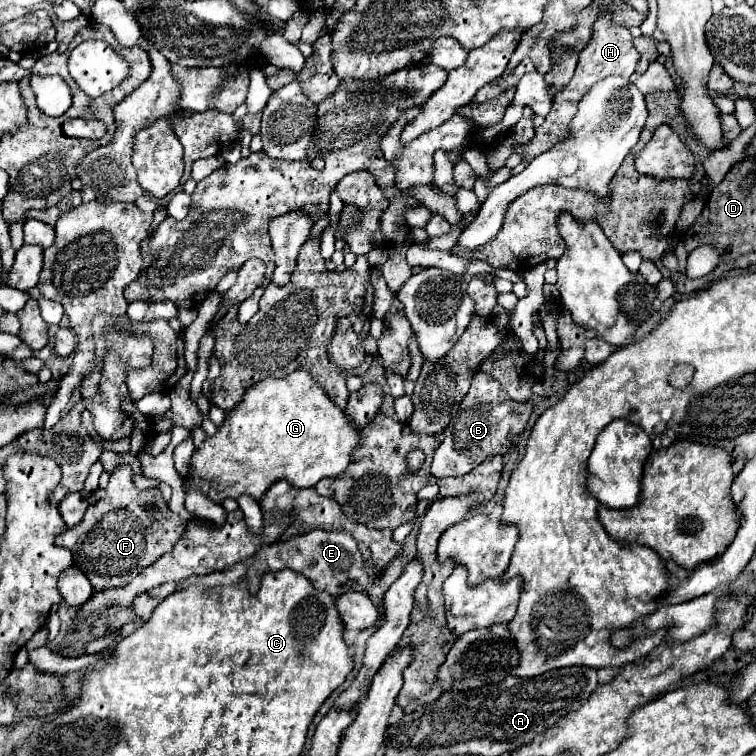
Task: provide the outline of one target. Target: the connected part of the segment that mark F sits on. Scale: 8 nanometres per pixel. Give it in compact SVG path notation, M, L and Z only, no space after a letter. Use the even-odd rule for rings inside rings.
M119 464L111 474L109 486L91 492L83 522L63 532L57 544L71 550L73 564L83 570L95 590L107 590L129 584L153 560L167 554L183 538L185 528L187 520L169 510L157 488L139 490L133 484L133 468L129 464ZM143 502L155 502L163 510L161 518L147 516Z

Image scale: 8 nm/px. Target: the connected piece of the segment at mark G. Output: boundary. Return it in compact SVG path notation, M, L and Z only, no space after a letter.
M297 368L283 380L267 378L247 388L243 402L227 414L217 434L207 438L193 454L189 462L189 484L205 492L213 502L221 502L223 498L237 498L241 494L259 500L267 486L279 478L291 480L291 486L295 488L309 488L323 478L339 476L349 466L351 454L359 448L359 442L361 430L353 426L347 412L335 406L335 402L305 368Z

